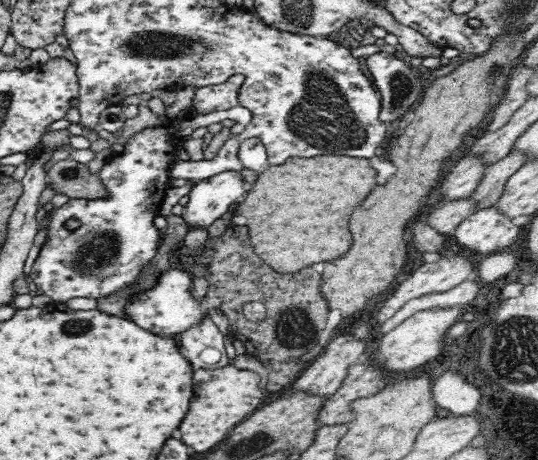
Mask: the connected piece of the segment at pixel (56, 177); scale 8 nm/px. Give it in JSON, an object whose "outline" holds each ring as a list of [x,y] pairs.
{"outline":[[[67,161],[55,162],[47,171],[47,188],[53,190],[53,195],[64,194],[70,199],[100,199],[109,195],[101,184],[100,175],[91,175],[83,163]]]}

